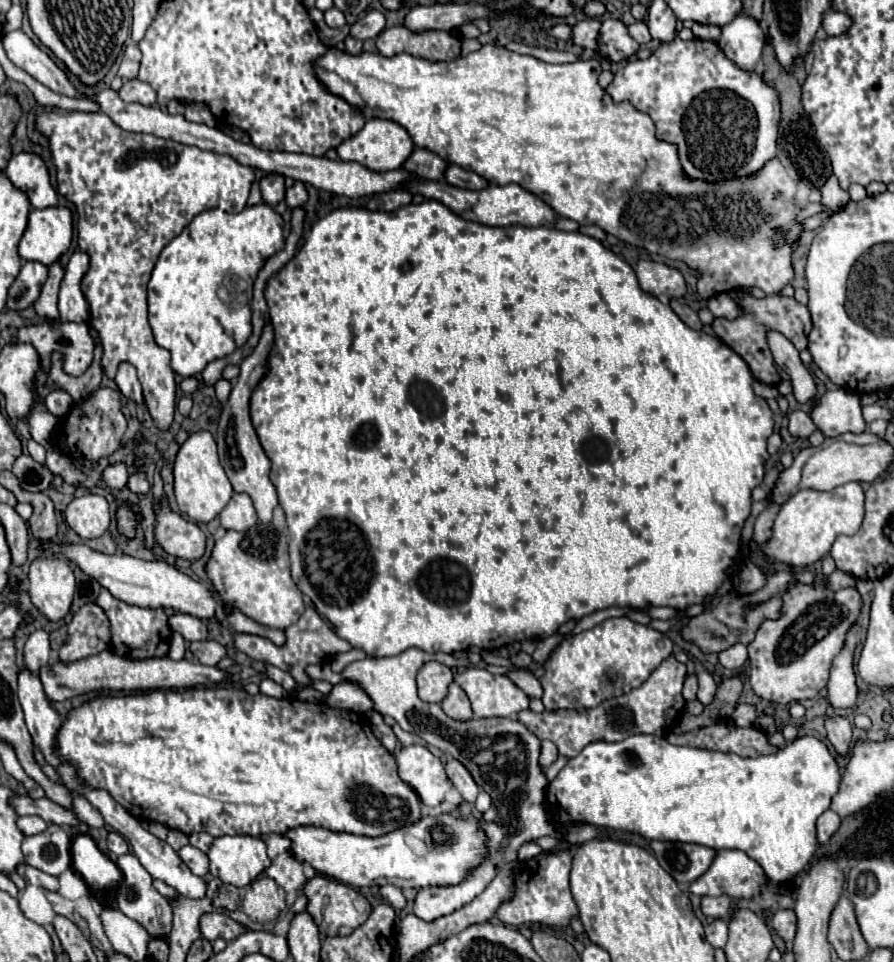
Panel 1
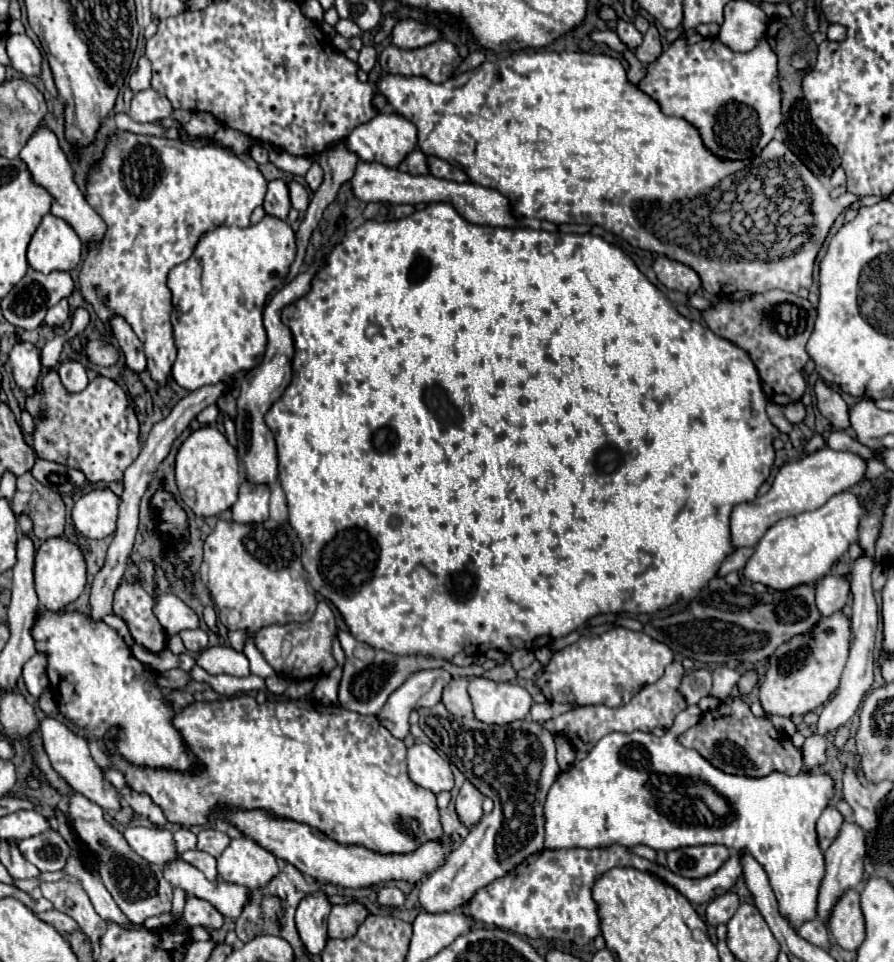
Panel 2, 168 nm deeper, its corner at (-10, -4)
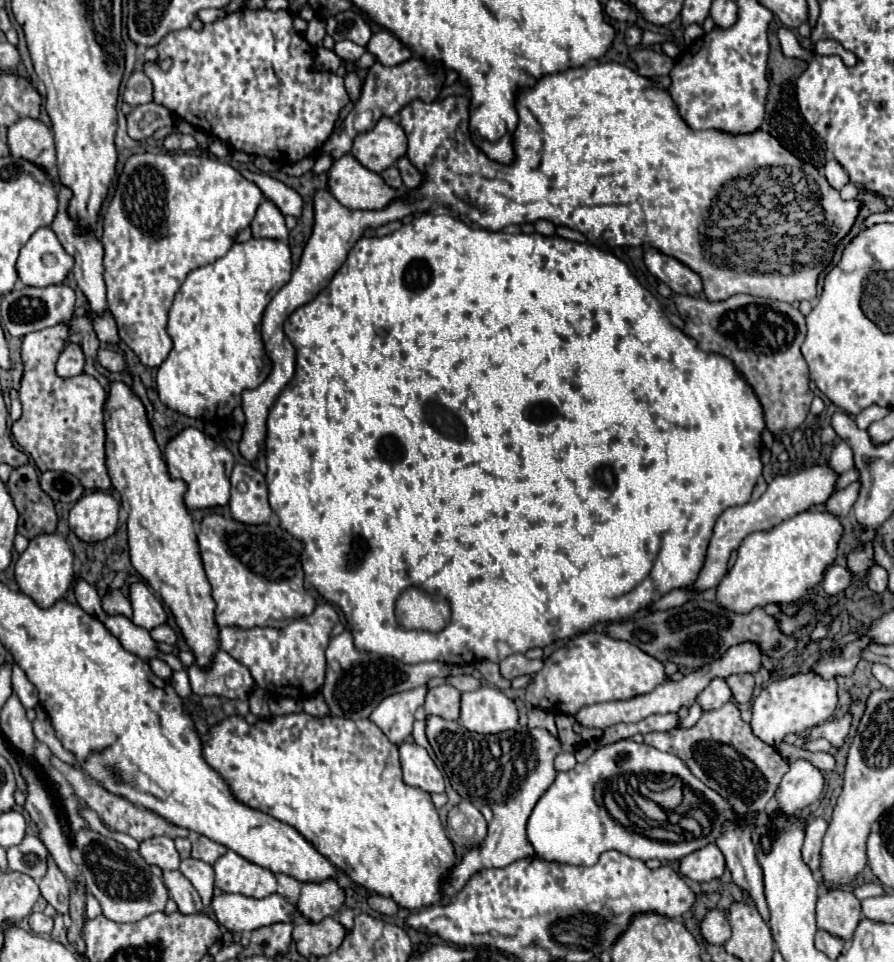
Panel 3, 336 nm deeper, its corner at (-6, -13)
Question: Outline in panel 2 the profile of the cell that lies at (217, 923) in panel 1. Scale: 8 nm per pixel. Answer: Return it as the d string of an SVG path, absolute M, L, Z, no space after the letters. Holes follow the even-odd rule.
M190 897L186 901L184 921L186 925L202 925L206 929L220 929L224 925L224 915L220 915L220 911L214 909L208 901Z

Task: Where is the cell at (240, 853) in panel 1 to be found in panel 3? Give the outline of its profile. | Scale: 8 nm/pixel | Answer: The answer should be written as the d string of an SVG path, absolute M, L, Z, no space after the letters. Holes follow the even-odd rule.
M228 850L214 864L214 884L222 892L264 898L276 892L276 876L258 864L248 862L240 854Z

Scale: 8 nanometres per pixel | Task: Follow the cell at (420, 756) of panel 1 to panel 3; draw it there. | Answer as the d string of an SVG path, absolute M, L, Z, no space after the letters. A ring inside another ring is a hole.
M402 742L398 746L400 764L404 772L404 782L418 786L426 792L444 792L444 778L426 748L414 742Z

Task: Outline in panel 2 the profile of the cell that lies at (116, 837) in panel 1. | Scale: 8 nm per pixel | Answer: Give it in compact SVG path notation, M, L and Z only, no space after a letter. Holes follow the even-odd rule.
M126 827L124 839L140 857L148 859L154 865L162 865L162 863L166 863L178 855L176 847L174 847L172 833L168 829Z

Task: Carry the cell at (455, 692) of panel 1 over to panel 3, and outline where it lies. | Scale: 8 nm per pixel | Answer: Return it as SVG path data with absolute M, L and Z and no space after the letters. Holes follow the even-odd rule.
M448 684L428 690L424 702L426 714L440 716L444 720L456 720L460 716L460 692Z

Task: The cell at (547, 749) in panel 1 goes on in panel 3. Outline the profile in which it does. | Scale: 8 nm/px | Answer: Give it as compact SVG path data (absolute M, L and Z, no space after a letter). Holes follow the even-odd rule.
M560 752L556 756L556 772L566 772L566 770L572 770L576 766L576 758L574 754L568 754L568 752Z

